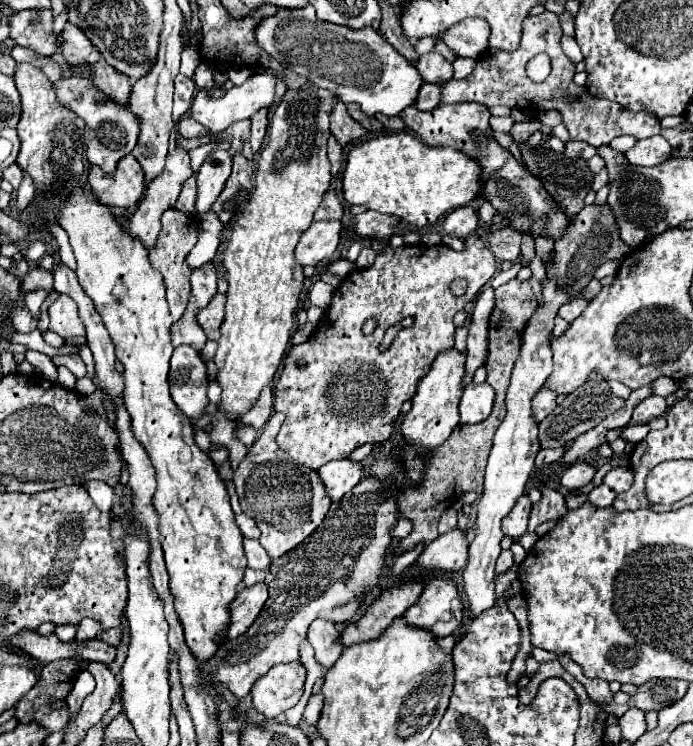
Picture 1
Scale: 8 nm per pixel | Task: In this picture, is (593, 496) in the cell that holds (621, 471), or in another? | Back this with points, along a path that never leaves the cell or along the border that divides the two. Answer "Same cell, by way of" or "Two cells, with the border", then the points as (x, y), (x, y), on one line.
Two cells, with the border (603, 484), (611, 488), (611, 490), (613, 490), (613, 492), (617, 494)

